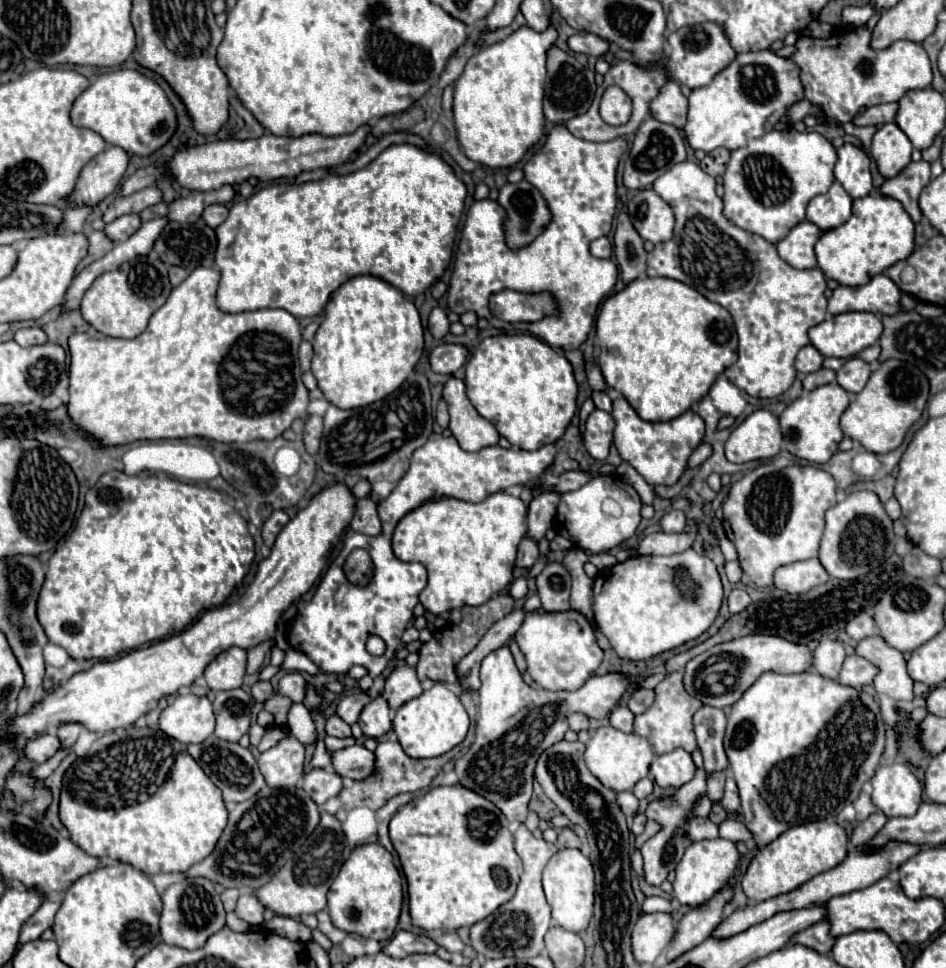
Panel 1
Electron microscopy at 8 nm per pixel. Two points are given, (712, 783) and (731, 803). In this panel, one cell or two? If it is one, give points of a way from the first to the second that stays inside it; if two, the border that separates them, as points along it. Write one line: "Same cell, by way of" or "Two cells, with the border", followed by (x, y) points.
Two cells, with the border (720, 803), (724, 796), (724, 787), (726, 784), (726, 779), (728, 778), (729, 774)

